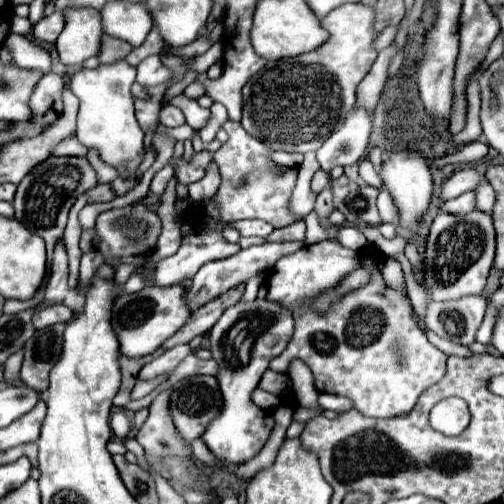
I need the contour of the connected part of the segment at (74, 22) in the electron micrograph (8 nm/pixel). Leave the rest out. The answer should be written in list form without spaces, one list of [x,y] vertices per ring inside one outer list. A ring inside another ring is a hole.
[[[69,8],[63,10],[63,16],[65,16],[65,28],[55,42],[59,58],[67,66],[81,66],[83,60],[97,56],[97,48],[101,48],[101,36],[103,36],[101,14],[95,8]]]

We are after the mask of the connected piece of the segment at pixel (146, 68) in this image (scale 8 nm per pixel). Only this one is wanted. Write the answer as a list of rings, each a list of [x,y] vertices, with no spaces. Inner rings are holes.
[[[149,56],[137,66],[137,78],[135,82],[141,86],[155,86],[163,84],[171,78],[171,72],[167,66],[163,66],[159,56]]]

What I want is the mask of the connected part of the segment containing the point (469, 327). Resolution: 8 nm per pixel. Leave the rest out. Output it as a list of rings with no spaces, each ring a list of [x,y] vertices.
[[[465,296],[449,302],[429,302],[427,306],[427,328],[437,336],[469,346],[475,342],[475,334],[485,314],[483,296]]]

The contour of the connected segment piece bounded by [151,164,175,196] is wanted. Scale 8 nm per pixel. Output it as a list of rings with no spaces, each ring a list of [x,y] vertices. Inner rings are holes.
[[[167,164],[167,166],[163,166],[157,174],[155,174],[155,178],[153,178],[153,182],[151,182],[151,192],[153,194],[163,194],[165,192],[165,188],[167,188],[167,184],[169,184],[169,180],[173,178],[173,166],[171,164]]]

